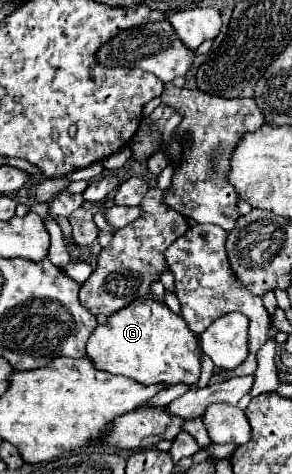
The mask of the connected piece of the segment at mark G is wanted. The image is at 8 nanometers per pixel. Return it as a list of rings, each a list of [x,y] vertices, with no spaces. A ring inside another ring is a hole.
[[[136,300],[122,310],[114,312],[106,324],[96,326],[92,332],[86,354],[100,370],[110,374],[128,376],[140,384],[196,384],[200,378],[202,348],[198,336],[188,328],[180,314],[174,314],[164,302]]]

